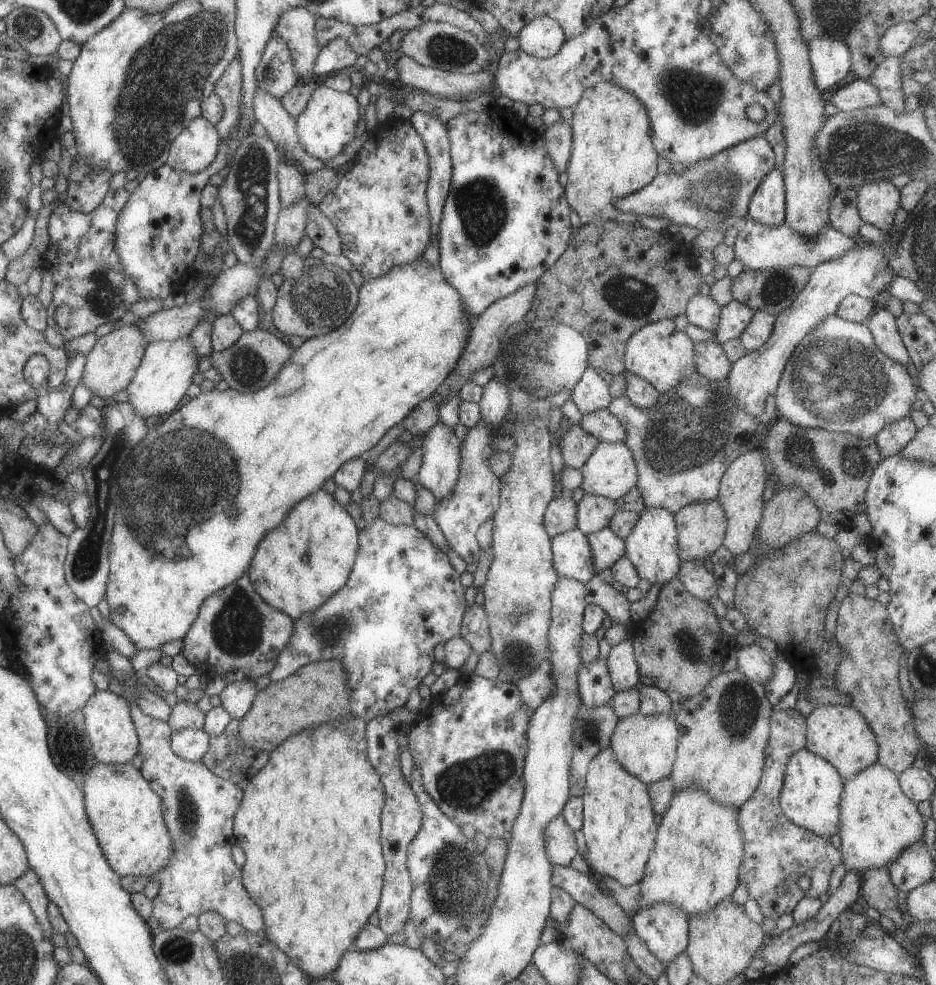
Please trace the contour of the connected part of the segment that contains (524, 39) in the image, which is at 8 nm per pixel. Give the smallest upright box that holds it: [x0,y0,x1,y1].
[515,16,565,60]

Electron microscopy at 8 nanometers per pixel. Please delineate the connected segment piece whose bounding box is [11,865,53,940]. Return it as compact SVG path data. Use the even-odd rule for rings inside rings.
M27 865L26 871L11 884L25 897L27 904L29 904L30 909L36 916L36 921L42 928L43 934L50 940L53 930L46 913L46 906L49 900L35 871Z

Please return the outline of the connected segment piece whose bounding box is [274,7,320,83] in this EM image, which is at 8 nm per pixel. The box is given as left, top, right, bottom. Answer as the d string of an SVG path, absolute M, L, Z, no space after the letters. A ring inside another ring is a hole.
M301 7L287 9L276 22L275 32L289 47L295 74L301 83L309 83L318 47L315 36L315 17Z

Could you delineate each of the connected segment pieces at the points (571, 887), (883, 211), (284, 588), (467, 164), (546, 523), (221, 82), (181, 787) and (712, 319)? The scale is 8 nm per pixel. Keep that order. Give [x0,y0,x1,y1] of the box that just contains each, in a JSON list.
[[550,865,631,938],[857,180,900,232],[246,489,358,621],[438,104,572,320],[542,494,576,537],[213,57,241,141],[130,703,266,936],[684,291,722,333]]

